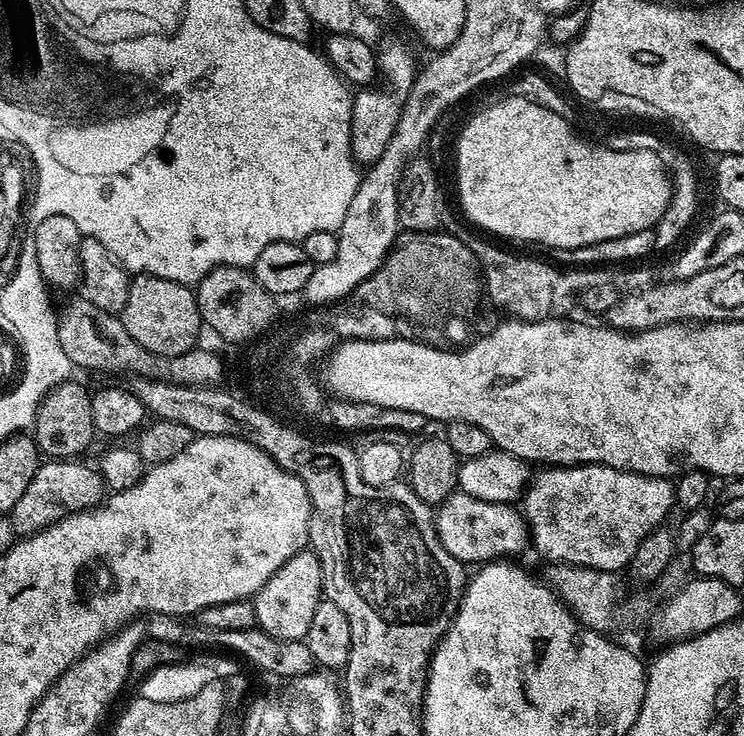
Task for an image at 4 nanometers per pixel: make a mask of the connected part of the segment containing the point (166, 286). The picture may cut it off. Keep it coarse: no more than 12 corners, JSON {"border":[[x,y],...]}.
{"border":[[157,276],[131,277],[119,317],[159,356],[197,347],[195,291]]}

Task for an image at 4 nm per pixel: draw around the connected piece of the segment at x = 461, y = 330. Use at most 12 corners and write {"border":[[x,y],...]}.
{"border":[[405,231],[354,292],[460,350],[498,312],[460,236]]}

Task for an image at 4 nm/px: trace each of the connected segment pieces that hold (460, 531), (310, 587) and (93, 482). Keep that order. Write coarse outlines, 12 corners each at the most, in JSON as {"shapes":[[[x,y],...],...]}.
{"shapes":[[[457,490],[438,505],[436,536],[466,566],[529,551],[512,504]],[[315,552],[294,554],[254,597],[256,627],[304,640],[324,596]],[[49,459],[10,513],[21,537],[106,496],[79,459]]]}

